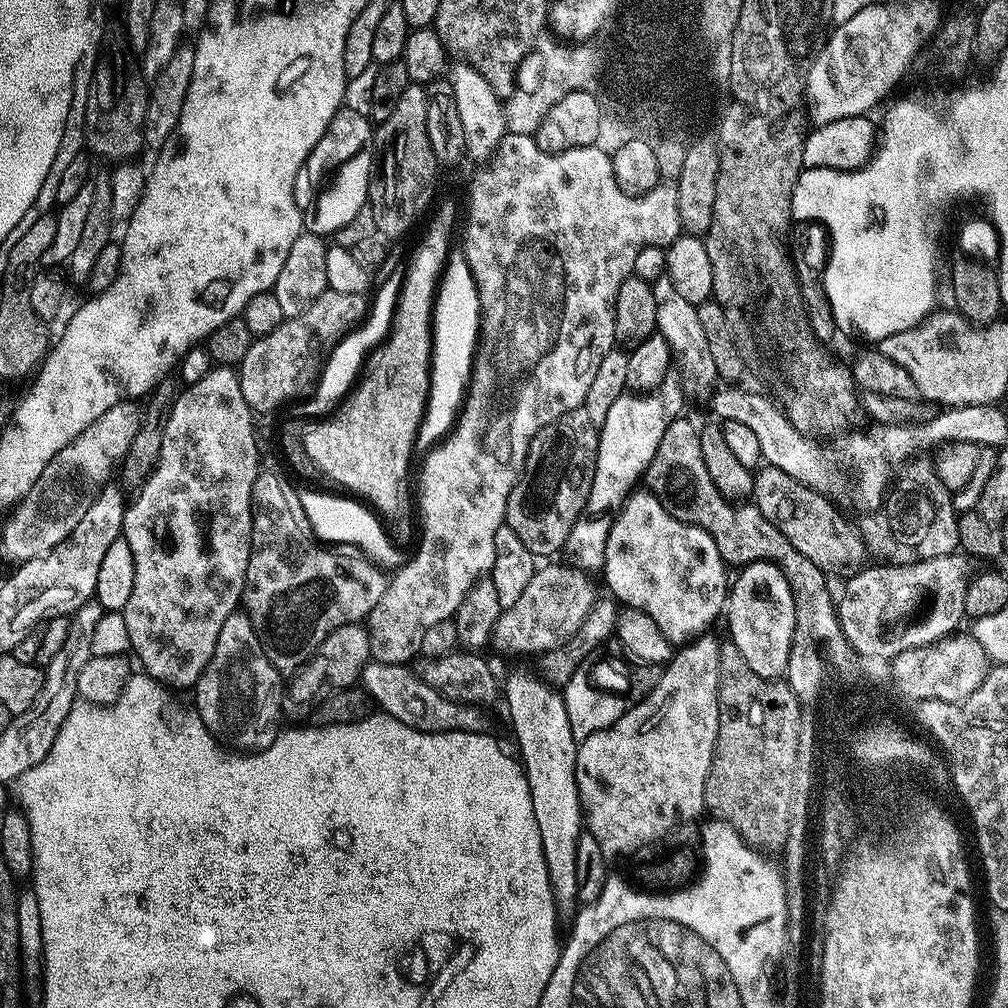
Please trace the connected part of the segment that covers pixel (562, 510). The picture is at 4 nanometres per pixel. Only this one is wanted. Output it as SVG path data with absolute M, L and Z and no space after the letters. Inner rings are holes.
M583 406L564 412L552 424L536 431L536 437L528 447L528 457L504 515L506 527L522 538L522 546L537 558L552 558L563 549L570 530L584 515L592 479L596 469L596 451L600 433L598 426L590 422Z

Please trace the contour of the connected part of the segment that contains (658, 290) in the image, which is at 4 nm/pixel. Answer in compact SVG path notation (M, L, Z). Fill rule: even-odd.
M667 278L657 280L652 285L652 293L654 294L654 306L658 306L656 332L662 338L666 338L672 351L674 368L675 371L680 371L678 379L685 397L692 399L693 396L696 400L706 398L708 400L710 393L717 387L718 377L714 358L710 358L710 342L706 342L706 330L702 330L702 322L698 322L696 305L686 302L686 298L682 298L682 294L674 290L674 286ZM708 391L710 391L709 394Z

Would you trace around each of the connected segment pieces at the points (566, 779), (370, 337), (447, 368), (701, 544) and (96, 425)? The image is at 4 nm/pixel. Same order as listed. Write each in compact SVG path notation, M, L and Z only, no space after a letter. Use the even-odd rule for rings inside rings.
M516 674L509 678L504 684L504 700L508 703L508 716L512 719L512 732L516 735L516 744L520 747L518 751L518 759L524 766L524 778L528 781L530 786L530 798L534 802L534 822L538 822L538 834L542 834L542 854L544 855L544 861L546 862L546 870L548 871L548 877L550 878L550 886L552 887L552 896L556 899L556 907L561 917L571 917L573 913L577 911L578 901L576 895L578 894L578 842L580 841L580 834L582 831L582 809L580 807L580 795L578 794L578 782L576 781L576 750L578 742L574 738L572 733L572 727L570 726L570 718L566 714L566 706L564 705L563 695L557 689L551 685L544 683L542 680L528 676L522 676Z
M403 261L396 263L390 270L386 280L381 284L376 296L370 302L369 313L366 319L356 328L351 330L332 348L332 352L324 361L324 368L320 372L316 387L311 394L297 403L293 415L302 418L324 418L331 415L339 407L339 404L352 390L366 357L387 337L391 331L393 314L396 312L397 298L400 296L401 286L404 284L404 273L406 266ZM316 416L316 417L314 417ZM302 417L302 418L301 418Z
M463 247L449 249L437 284L432 313L432 368L429 372L427 406L414 445L415 451L420 454L428 451L451 431L471 380L472 363L479 341L480 299Z
M647 490L633 491L632 495L624 502L624 507L615 513L612 525L610 526L610 534L606 538L606 558L604 559L604 567L602 569L602 577L608 583L608 588L613 597L623 607L637 608L646 614L650 614L650 618L654 618L654 622L658 625L658 630L662 630L662 634L668 639L669 644L673 646L685 646L699 639L709 631L708 628L716 619L721 619L722 613L725 611L728 603L728 590L730 587L730 572L724 563L724 559L718 554L718 546L714 546L714 538L710 538L710 534L706 530L702 530L696 524L687 524L686 522L678 522L678 518L674 518L662 506L662 502L658 502L654 498L652 492Z
M118 400L114 406L106 410L98 418L98 422L90 422L84 426L81 432L76 434L73 440L58 450L56 456L50 458L44 469L37 475L34 486L28 489L20 503L15 505L12 518L4 530L4 550L9 558L15 562L33 560L39 556L45 556L58 542L62 542L82 522L82 514L94 502L94 498L102 491L104 485L113 479L118 465L123 461L124 455L130 450L134 438L139 432L142 423L141 405L134 400Z

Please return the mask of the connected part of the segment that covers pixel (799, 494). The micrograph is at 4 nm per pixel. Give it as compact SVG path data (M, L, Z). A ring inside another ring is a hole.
M764 466L755 473L751 499L756 509L774 526L778 526L786 538L790 538L790 546L794 546L798 554L806 554L806 558L810 558L810 562L814 562L814 566L829 577L847 578L865 567L863 536L848 525L847 518L839 512L841 509L827 495L800 487L798 481L790 478L790 474Z

